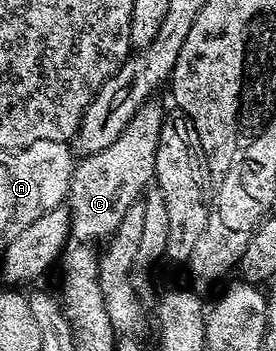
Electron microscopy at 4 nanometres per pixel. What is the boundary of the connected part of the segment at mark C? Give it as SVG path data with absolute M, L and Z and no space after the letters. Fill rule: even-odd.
M157 101L145 103L137 110L135 117L127 121L127 129L123 129L123 133L119 133L119 137L115 137L115 141L111 141L107 149L99 149L99 153L84 156L74 166L67 196L67 210L70 236L76 242L91 243L94 242L93 239L101 237L105 239L112 235L114 229L123 220L127 209L136 204L142 198L146 188L154 182L155 153L159 149L159 133L163 129L166 114L166 108L161 108Z

